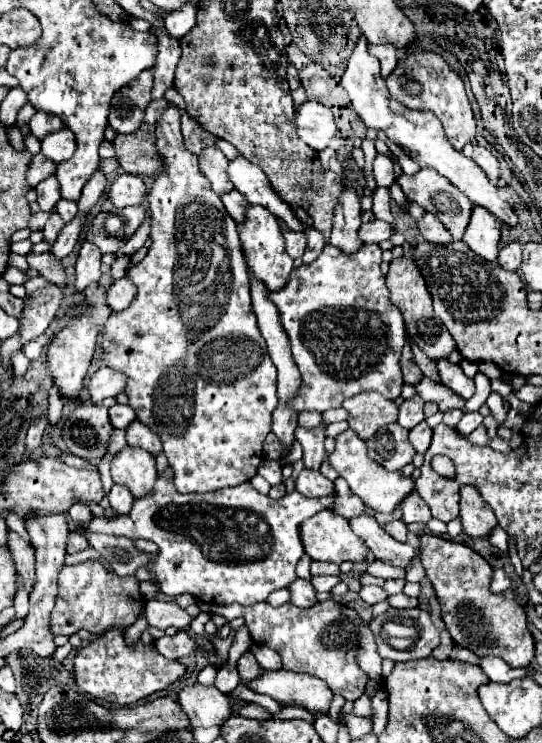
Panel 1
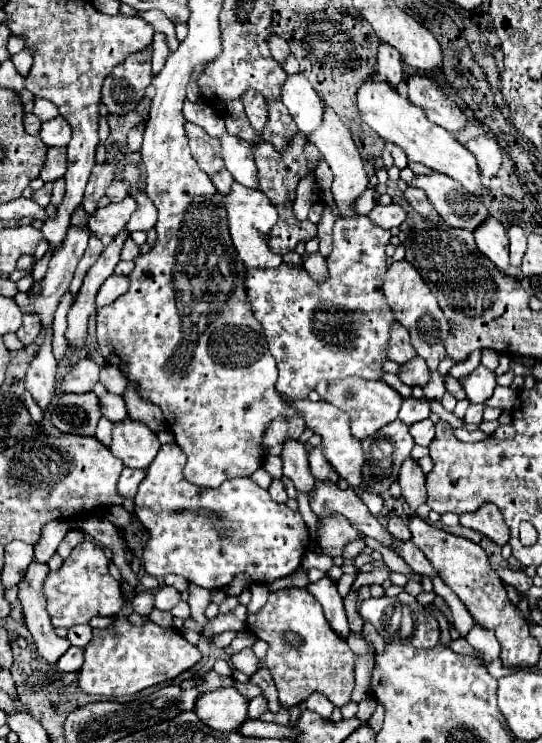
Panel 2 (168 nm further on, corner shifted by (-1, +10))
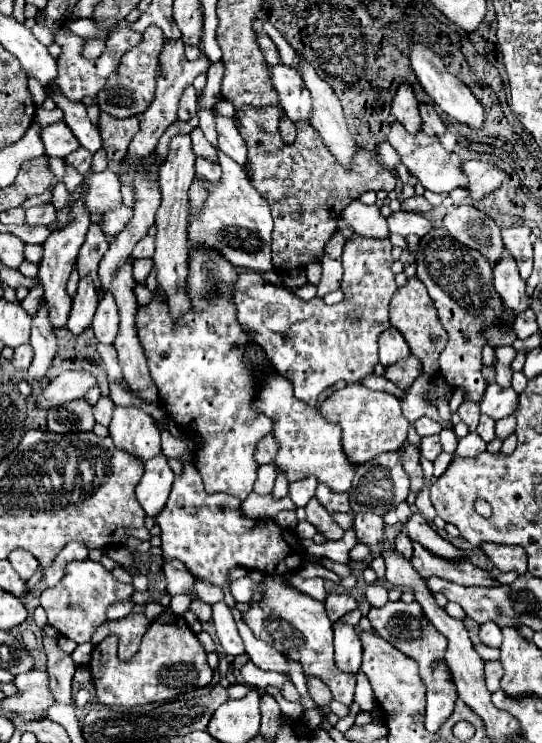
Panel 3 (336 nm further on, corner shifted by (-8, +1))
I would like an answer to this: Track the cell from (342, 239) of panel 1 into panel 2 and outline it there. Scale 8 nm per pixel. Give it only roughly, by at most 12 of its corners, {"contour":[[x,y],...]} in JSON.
{"contour":[[325,106],[309,136],[335,174],[341,216],[367,190],[367,172],[351,130]]}

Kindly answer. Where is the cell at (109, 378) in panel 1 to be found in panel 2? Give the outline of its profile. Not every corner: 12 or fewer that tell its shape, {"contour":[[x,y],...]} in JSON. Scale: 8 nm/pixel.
{"contour":[[79,360],[63,378],[61,392],[89,392],[101,366]]}

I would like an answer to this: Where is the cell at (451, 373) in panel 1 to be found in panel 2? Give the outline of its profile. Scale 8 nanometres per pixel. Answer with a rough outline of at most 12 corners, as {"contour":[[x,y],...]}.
{"contour":[[479,366],[463,384],[469,402],[485,404],[497,386],[495,374]]}

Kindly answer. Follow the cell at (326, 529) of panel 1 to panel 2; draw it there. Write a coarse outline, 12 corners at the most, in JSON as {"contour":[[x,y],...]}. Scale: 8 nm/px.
{"contour":[[337,514],[321,520],[317,544],[335,558],[345,544],[361,540]]}

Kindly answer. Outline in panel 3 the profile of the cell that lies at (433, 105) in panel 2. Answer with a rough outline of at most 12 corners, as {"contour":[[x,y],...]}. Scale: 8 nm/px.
{"contour":[[422,103],[420,117],[434,131],[444,135],[448,125],[434,105]]}

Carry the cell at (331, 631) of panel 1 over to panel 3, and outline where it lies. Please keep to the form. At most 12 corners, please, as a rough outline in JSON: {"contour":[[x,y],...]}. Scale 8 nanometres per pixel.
{"contour":[[266,577],[244,623],[258,639],[354,701],[334,661],[324,603]]}

